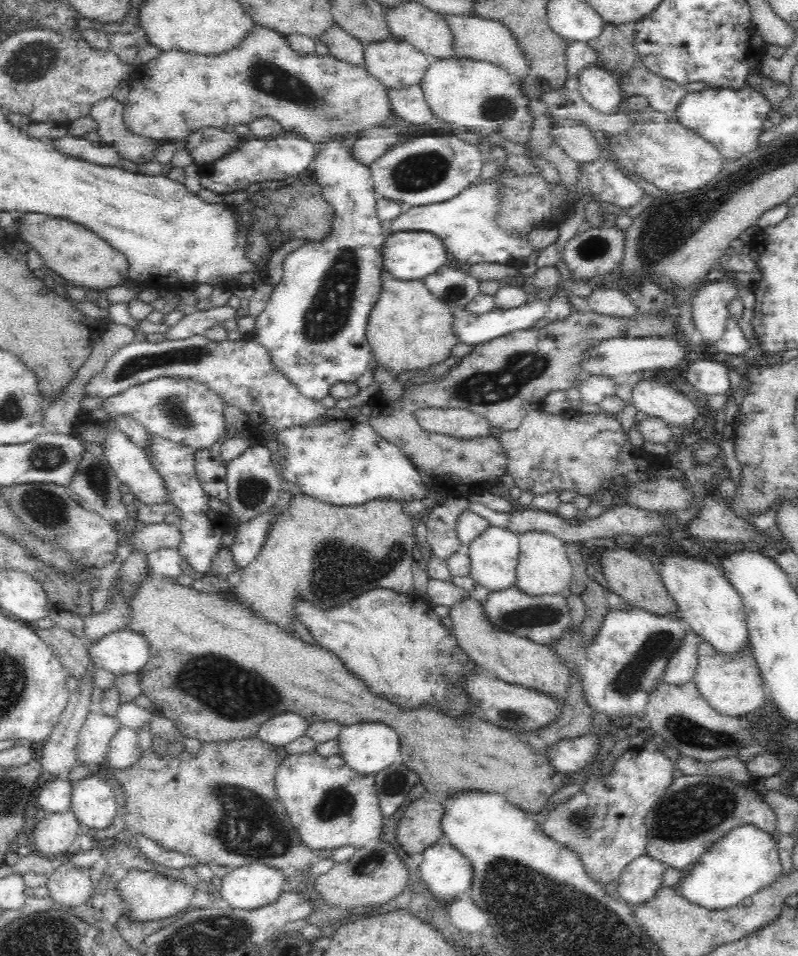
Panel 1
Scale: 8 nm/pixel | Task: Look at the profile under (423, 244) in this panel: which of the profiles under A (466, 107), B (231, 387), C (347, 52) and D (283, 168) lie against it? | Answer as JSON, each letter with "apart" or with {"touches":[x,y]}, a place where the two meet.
{"A":"apart","B":"apart","C":"apart","D":"apart"}

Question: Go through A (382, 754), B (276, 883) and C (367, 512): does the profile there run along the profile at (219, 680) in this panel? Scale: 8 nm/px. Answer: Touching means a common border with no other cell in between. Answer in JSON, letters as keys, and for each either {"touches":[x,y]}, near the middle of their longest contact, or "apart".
{"A":{"touches":[387,725]},"B":"apart","C":{"touches":[260,615]}}

